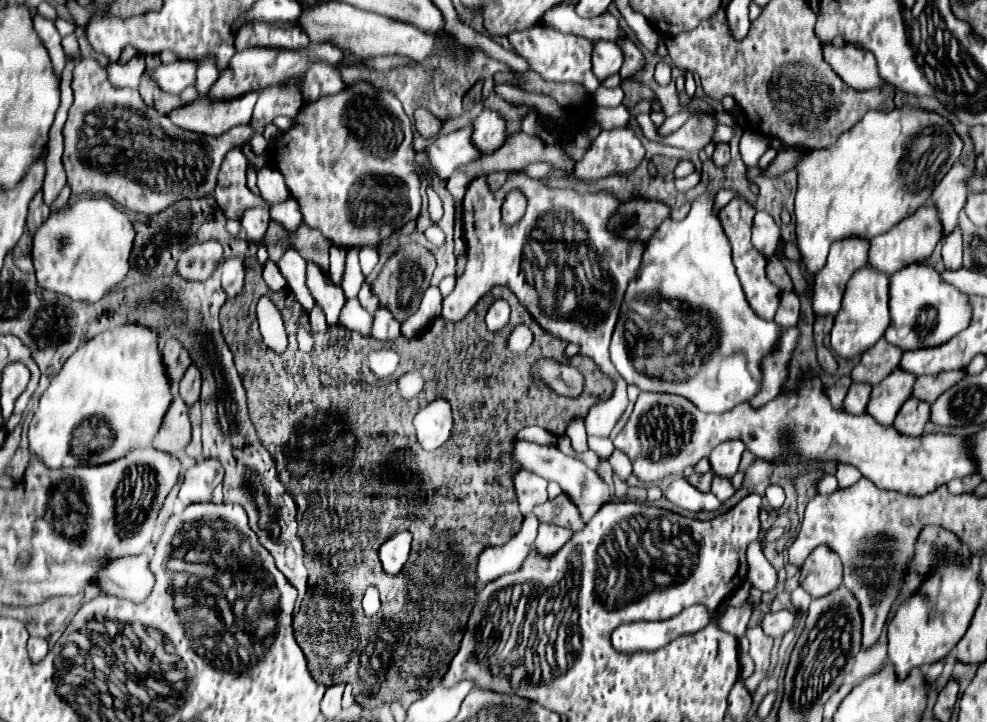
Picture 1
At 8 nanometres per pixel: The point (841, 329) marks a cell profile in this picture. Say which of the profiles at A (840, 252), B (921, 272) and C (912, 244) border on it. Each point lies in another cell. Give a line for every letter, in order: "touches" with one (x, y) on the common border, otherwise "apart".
A: touches (845, 287)
B: touches (888, 306)
C: touches (877, 269)

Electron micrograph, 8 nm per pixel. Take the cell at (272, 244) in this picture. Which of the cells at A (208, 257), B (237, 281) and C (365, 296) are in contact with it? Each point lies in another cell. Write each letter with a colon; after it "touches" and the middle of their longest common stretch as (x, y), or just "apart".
A: apart
B: apart
C: apart

